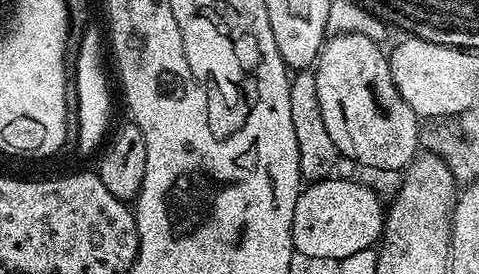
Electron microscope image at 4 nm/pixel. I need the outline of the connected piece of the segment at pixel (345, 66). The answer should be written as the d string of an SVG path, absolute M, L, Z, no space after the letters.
M358 33L329 36L320 50L314 72L318 83L318 107L322 107L322 123L326 123L330 139L334 139L337 154L344 156L345 153L350 160L356 161L357 166L403 170L412 164L413 157L418 153L412 113L401 101L398 87L390 73L388 53L377 41L366 39L366 35Z

